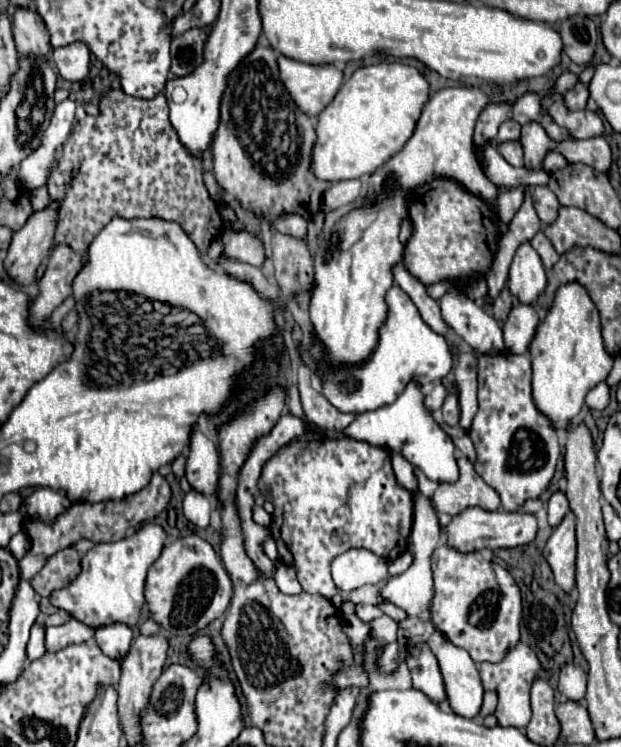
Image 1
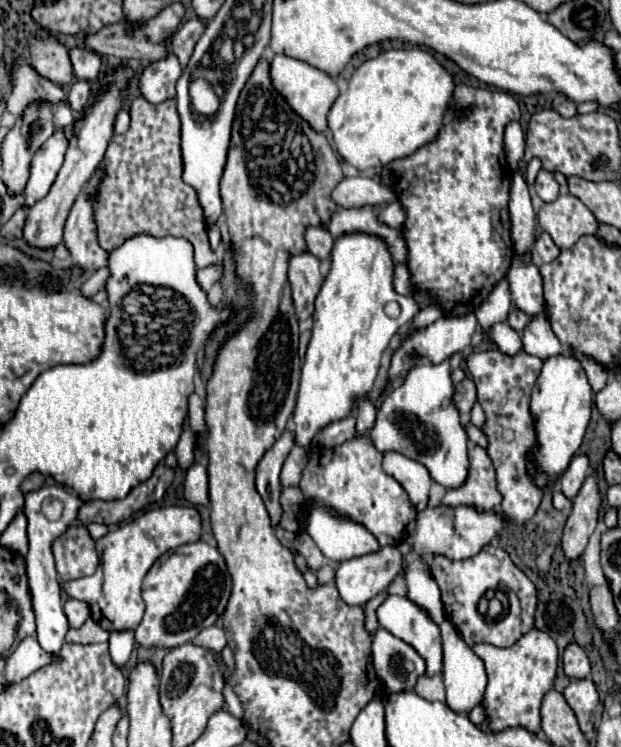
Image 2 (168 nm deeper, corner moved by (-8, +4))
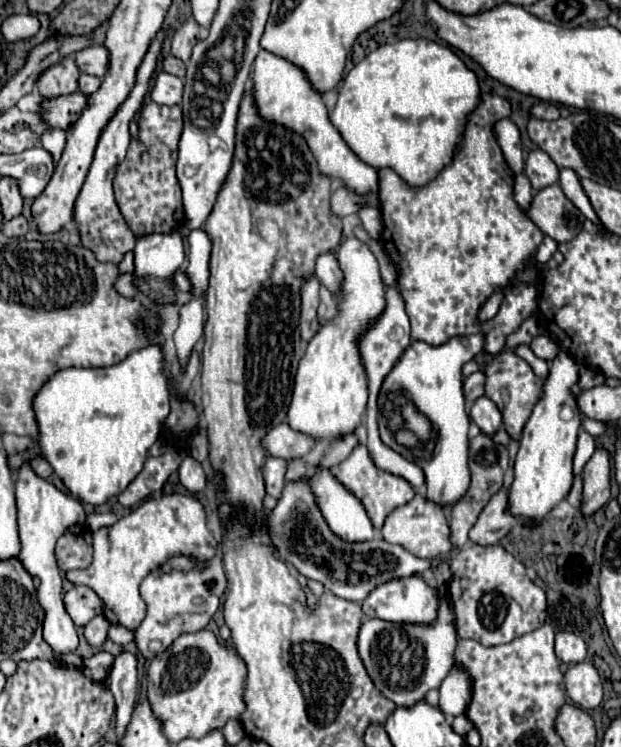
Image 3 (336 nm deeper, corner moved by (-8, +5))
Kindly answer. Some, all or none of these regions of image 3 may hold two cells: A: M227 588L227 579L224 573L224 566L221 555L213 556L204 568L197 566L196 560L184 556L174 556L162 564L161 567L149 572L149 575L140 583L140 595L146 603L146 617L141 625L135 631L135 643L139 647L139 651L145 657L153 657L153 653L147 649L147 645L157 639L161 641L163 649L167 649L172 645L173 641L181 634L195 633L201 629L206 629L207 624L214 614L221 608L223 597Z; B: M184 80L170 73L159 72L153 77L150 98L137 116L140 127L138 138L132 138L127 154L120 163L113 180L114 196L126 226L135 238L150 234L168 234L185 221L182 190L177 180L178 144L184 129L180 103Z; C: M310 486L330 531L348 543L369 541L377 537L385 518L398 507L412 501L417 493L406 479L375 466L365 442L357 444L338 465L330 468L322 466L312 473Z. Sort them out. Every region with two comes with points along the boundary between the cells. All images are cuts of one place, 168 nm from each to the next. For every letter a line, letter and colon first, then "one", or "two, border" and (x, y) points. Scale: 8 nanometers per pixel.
A: one
B: two, border (152, 100), (161, 104), (179, 105)
C: two, border (330, 468), (330, 472), (364, 506), (370, 523), (377, 534)

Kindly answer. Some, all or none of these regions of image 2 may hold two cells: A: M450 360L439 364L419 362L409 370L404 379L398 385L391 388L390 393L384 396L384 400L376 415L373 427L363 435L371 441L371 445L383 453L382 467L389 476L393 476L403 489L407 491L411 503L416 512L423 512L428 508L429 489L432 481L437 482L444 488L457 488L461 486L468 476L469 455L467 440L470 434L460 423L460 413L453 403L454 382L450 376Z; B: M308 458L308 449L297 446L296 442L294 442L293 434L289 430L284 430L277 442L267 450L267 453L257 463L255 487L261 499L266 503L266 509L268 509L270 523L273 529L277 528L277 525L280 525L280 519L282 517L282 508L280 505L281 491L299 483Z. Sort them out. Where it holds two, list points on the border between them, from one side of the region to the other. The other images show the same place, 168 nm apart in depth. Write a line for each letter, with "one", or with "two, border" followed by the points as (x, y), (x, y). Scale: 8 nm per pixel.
A: two, border (383, 453), (394, 450), (415, 459), (428, 471), (432, 480)
B: two, border (296, 445), (287, 454), (281, 466), (279, 480), (282, 488)

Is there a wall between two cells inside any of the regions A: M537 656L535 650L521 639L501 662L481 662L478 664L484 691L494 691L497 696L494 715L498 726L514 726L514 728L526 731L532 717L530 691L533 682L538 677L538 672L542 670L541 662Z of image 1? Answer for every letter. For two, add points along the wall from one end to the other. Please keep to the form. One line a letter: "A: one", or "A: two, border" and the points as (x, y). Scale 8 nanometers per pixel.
A: one

